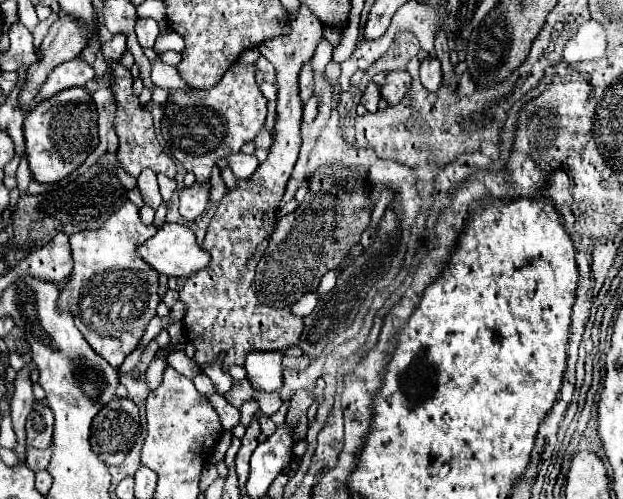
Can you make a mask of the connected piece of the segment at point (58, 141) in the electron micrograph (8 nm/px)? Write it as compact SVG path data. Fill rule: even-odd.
M83 87L65 89L59 95L39 103L35 109L27 111L25 123L25 147L27 147L27 161L31 165L33 179L41 185L53 185L71 175L85 163L89 153L99 143L97 137L97 111L91 95Z

